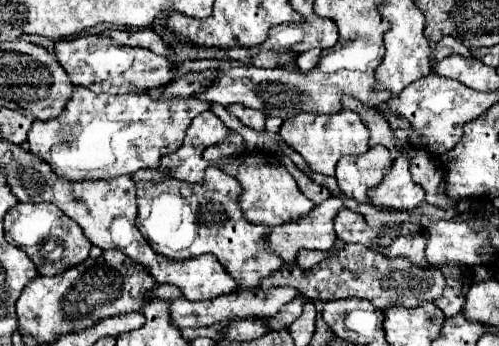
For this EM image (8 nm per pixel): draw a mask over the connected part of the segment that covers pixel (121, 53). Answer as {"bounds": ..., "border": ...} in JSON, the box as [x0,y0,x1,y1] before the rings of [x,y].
{"bounds":[55,34,173,94],"border":[[[85,34],[55,44],[55,56],[75,86],[85,86],[95,94],[131,94],[143,88],[167,86],[173,80],[173,64],[145,48],[119,46],[109,36]]]}

